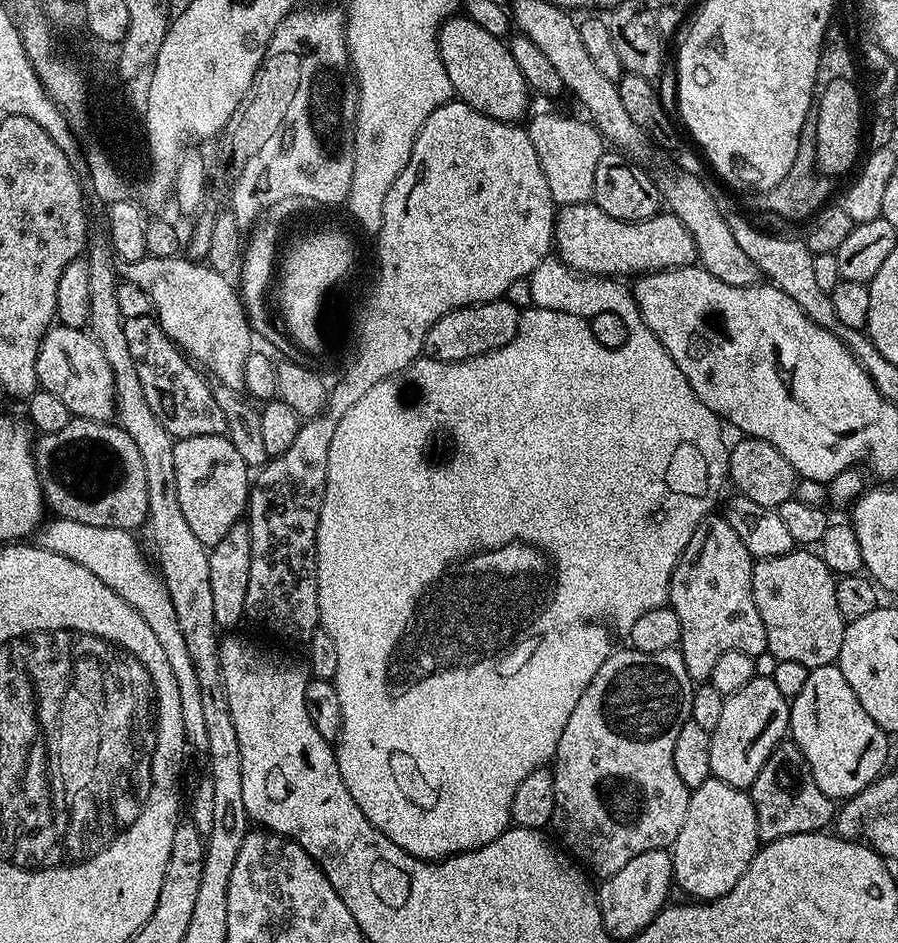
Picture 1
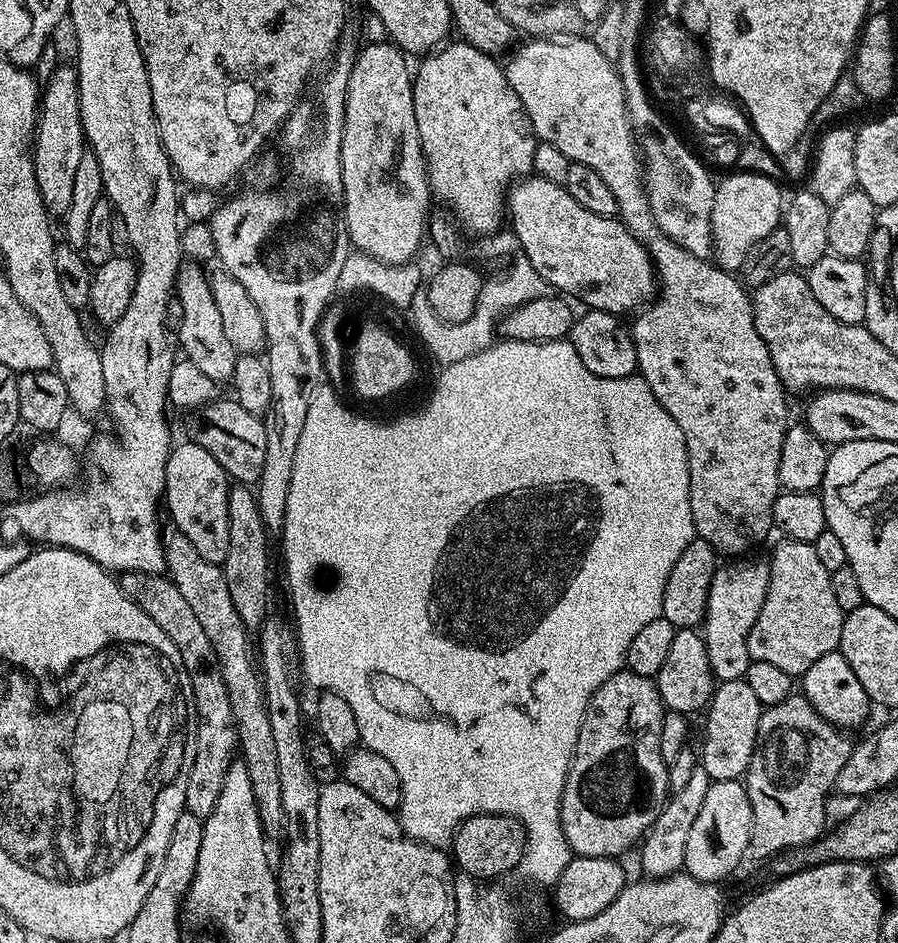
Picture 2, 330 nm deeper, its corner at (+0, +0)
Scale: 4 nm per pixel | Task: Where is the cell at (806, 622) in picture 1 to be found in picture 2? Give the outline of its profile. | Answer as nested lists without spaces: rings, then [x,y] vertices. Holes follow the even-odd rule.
[[[787,538],[781,541],[768,560],[770,582],[766,586],[766,598],[762,602],[762,610],[748,635],[748,652],[753,660],[771,662],[773,666],[786,670],[786,674],[800,678],[806,670],[810,670],[810,666],[814,666],[818,658],[839,649],[842,622],[846,613],[834,599],[834,589],[830,587],[832,574],[826,570],[826,566],[822,566],[812,543],[807,544],[801,540]]]

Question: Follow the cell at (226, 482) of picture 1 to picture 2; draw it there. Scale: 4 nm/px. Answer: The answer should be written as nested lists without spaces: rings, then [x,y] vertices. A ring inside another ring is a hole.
[[[191,442],[177,443],[166,462],[164,475],[163,503],[175,524],[186,538],[206,558],[206,562],[223,565],[226,553],[230,550],[230,522],[228,521],[228,489],[230,477],[224,473],[222,466],[214,462],[210,450]]]

